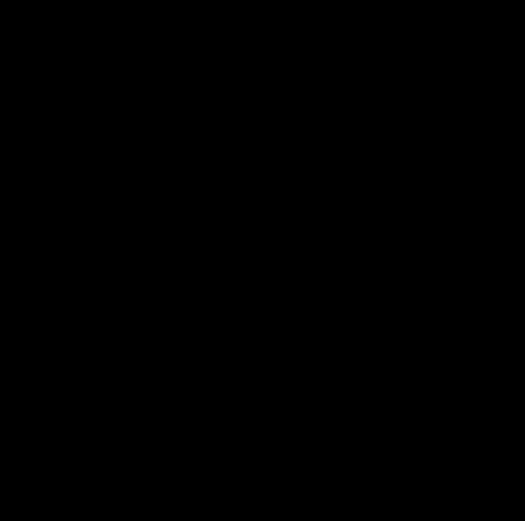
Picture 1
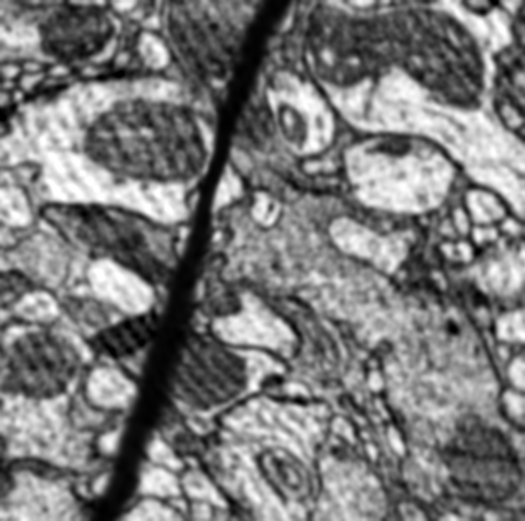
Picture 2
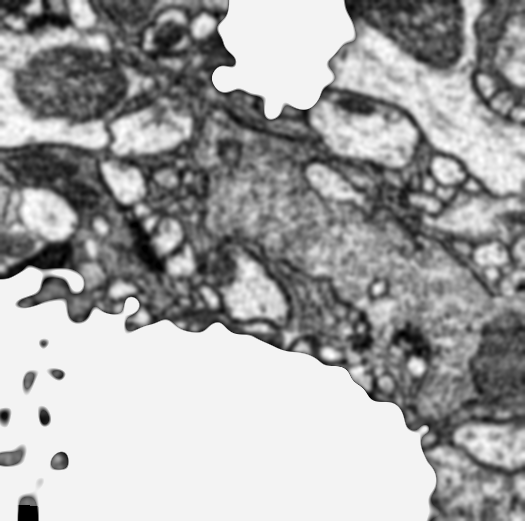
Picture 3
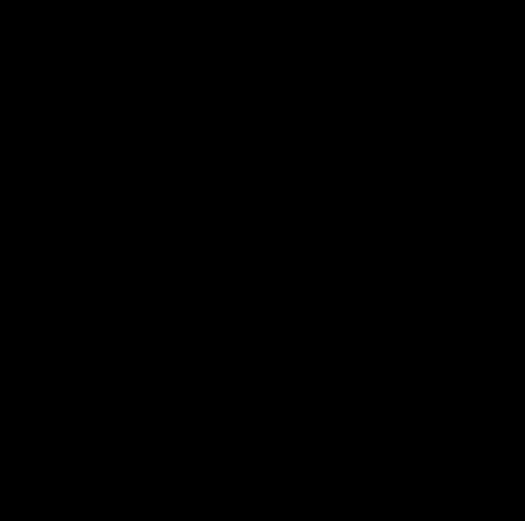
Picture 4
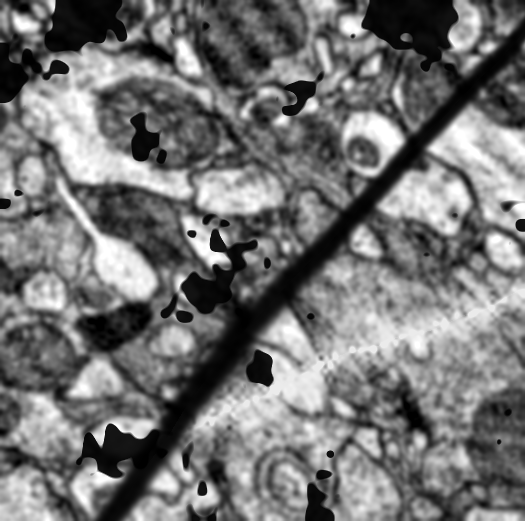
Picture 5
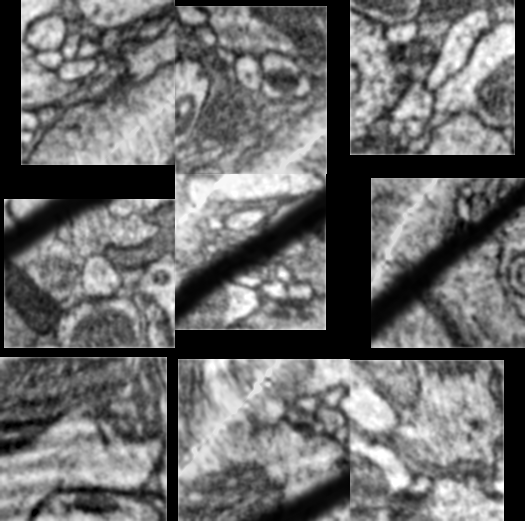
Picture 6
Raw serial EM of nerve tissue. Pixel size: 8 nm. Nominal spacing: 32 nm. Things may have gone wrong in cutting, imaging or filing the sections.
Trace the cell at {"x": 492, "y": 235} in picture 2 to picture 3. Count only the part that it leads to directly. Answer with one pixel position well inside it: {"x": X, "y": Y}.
{"x": 444, "y": 194}

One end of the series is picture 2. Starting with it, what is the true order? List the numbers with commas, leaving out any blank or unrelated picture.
2, 6, 3, 5

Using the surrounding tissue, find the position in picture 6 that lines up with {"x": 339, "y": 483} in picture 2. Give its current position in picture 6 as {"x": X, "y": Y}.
{"x": 477, "y": 266}

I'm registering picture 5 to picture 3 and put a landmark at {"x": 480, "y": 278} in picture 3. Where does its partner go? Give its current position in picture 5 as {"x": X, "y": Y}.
{"x": 523, "y": 364}

